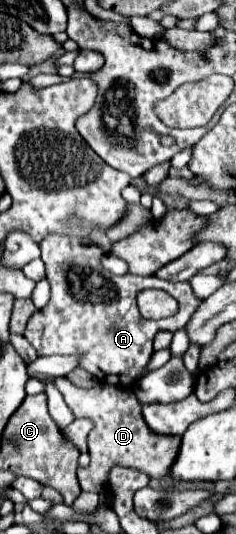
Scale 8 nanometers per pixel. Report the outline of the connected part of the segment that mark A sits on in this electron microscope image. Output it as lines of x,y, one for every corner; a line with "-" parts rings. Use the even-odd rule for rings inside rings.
95,229
89,239
49,235
41,241
41,259
51,283
51,299
45,309
33,313
27,321
25,337
43,355
79,355
79,367
89,371
99,381
135,381
153,355
153,337
159,331
179,331
185,321
197,311
201,299
189,283
171,283
151,277
123,275
117,277
105,271
99,263
103,253
109,253
111,241
101,229
-
143,289
163,289
179,301
177,315
161,321
139,317
137,293

